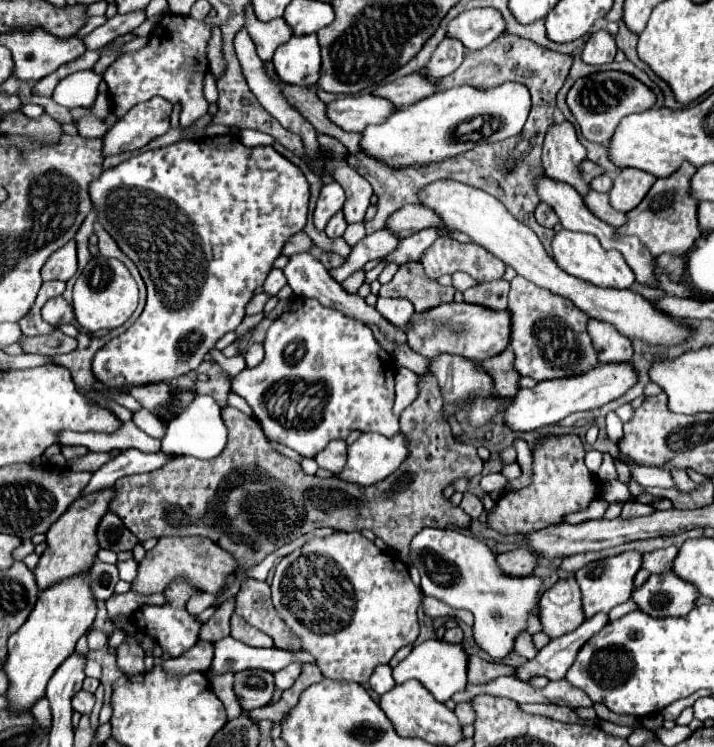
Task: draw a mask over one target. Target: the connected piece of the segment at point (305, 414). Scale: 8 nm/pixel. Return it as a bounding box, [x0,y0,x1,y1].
[230,297,400,457]

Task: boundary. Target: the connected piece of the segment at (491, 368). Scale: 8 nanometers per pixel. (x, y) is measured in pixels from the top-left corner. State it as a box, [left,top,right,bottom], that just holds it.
[480,349,520,399]

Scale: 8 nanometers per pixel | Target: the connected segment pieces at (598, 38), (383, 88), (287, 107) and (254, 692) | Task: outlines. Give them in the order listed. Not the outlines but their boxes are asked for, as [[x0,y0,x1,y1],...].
[[582,31,616,65],[372,73,436,109],[234,29,320,167],[234,671,274,711]]

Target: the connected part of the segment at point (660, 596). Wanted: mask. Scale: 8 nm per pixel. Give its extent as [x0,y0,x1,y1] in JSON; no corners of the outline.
[632,571,696,617]

